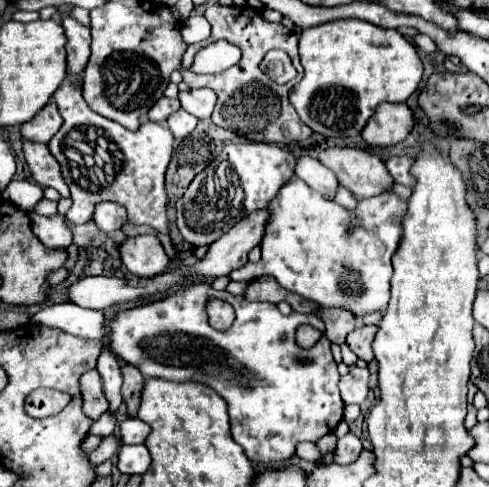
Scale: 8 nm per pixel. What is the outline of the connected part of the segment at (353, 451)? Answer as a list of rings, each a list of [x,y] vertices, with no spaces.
[[[348,432],[346,436],[338,438],[336,450],[334,450],[334,462],[342,464],[342,466],[350,464],[350,462],[354,462],[358,458],[360,450],[362,450],[362,440],[356,434]]]

